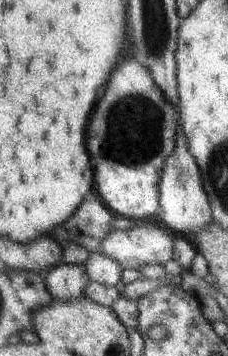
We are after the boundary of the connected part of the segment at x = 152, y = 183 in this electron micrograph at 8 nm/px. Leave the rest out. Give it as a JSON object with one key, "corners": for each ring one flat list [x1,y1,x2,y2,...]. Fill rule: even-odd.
{"corners":[[133,58,123,60,113,70,113,88,111,76,105,84,105,94,97,102,97,108,91,116,87,130,87,150,91,156,91,166,95,174,95,186,99,198,113,212,125,218,144,223,157,220,160,214,159,183,166,158,174,151,177,140,177,110,169,106,165,94,151,76,151,72]]}

